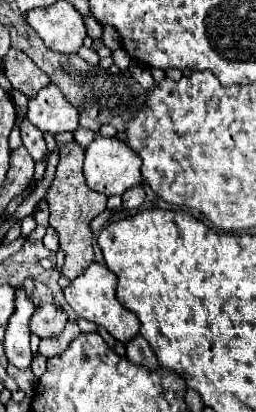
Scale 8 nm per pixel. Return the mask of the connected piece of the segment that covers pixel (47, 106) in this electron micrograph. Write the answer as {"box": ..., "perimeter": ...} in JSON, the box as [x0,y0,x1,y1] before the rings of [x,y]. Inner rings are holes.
{"box":[26,85,78,133],"perimeter":[[[54,85],[38,91],[36,97],[28,101],[26,117],[32,125],[36,125],[42,133],[64,133],[76,131],[78,127],[78,111],[66,103],[64,95],[56,91]]]}

